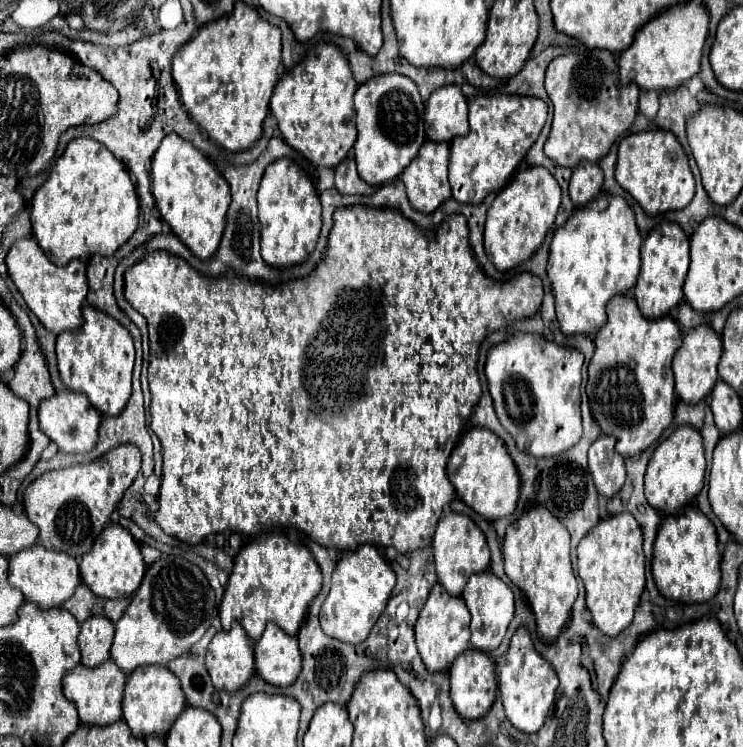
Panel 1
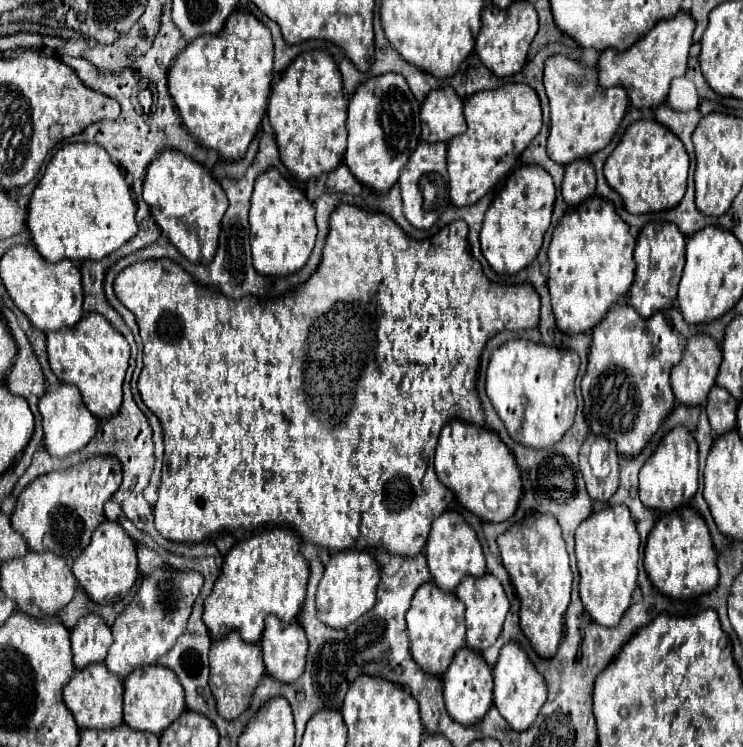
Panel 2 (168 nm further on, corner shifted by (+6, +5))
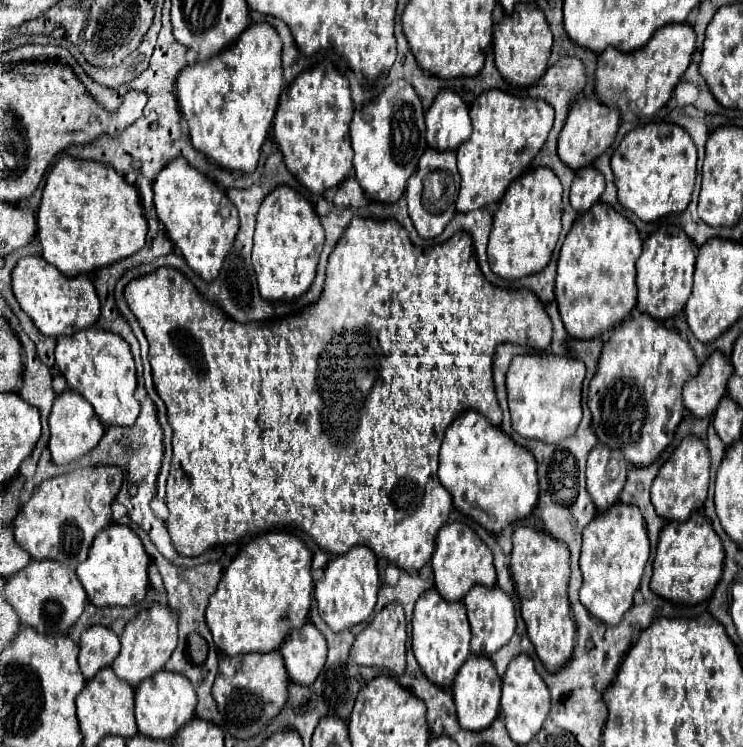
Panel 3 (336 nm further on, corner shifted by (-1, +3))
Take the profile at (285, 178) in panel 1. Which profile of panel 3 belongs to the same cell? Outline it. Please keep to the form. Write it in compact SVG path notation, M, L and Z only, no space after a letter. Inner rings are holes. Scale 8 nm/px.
M279 186L263 200L257 214L253 268L259 292L265 300L295 300L309 290L315 280L325 232L313 206L289 186Z

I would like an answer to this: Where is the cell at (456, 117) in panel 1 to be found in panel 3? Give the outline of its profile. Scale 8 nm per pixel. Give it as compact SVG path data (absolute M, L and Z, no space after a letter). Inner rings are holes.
M443 90L425 114L427 144L435 150L457 150L471 136L467 104L453 90Z

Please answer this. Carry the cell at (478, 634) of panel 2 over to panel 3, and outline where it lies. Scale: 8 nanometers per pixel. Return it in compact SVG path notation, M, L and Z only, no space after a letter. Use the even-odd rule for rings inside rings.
M481 586L471 588L465 596L465 606L467 606L467 618L471 624L471 652L473 654L483 654L491 656L495 650L503 648L511 636L515 634L517 618L515 618L515 606L509 594L505 594L499 586L491 590L483 590Z

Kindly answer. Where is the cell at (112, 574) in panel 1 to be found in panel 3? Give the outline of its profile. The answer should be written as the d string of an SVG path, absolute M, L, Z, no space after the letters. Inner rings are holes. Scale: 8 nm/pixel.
M113 522L107 526L107 530L101 530L95 536L87 560L77 566L77 578L95 606L133 606L139 604L147 594L149 564L151 558L145 552L139 536L129 526Z

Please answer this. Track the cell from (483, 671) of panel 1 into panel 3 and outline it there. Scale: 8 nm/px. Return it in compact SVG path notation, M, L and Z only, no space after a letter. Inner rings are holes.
M469 654L467 662L461 666L455 684L453 684L453 700L457 706L459 726L465 730L485 730L499 716L499 698L501 698L501 678L495 674L495 666L491 660L481 654Z

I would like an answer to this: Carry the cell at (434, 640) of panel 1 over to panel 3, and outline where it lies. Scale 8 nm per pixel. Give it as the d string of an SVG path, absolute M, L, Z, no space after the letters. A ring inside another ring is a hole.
M427 590L417 600L411 622L413 622L411 646L423 674L431 684L439 688L451 688L453 678L459 672L459 666L463 666L463 662L469 656L471 632L463 602L445 602L443 598L439 598L437 590Z

